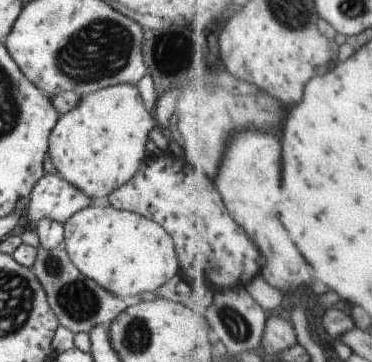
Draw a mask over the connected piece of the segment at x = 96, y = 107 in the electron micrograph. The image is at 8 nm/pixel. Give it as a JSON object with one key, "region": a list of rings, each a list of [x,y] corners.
{"region":[[[118,83],[106,89],[100,89],[96,93],[81,95],[80,103],[74,109],[61,113],[58,123],[49,133],[48,152],[57,174],[95,203],[107,202],[108,195],[133,179],[147,159],[146,143],[150,139],[150,132],[158,127],[158,124],[152,111],[146,110],[140,92],[136,85]]]}

